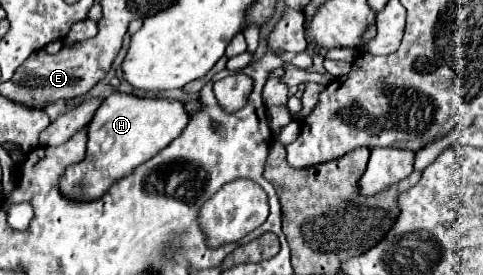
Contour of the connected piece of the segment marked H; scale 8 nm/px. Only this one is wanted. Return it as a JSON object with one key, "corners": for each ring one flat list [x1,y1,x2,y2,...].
{"corners":[[115,91,103,101,89,123,89,143,85,161,71,165,61,177,61,193,75,201,95,201,107,193,109,185,133,173,135,167,155,157,187,127,189,115,181,101,161,97,137,97]]}

